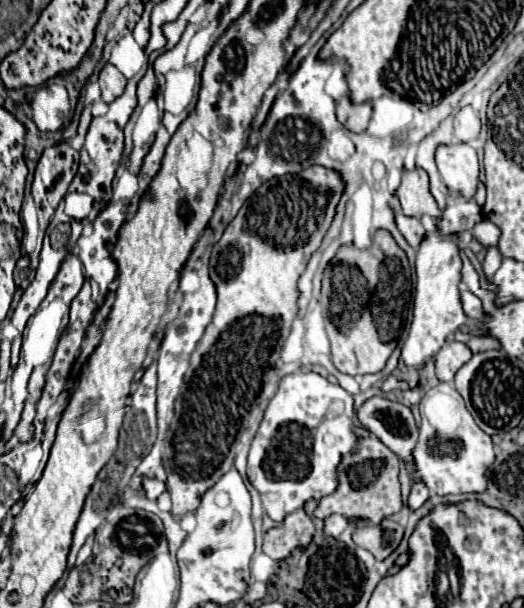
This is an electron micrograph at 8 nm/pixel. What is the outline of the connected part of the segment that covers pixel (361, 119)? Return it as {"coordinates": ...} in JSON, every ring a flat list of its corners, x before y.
{"coordinates":[[343,96,337,102,337,120,351,132,365,132,365,128,369,126,369,118,371,118,371,104,363,102,363,104,351,104,349,96]]}

